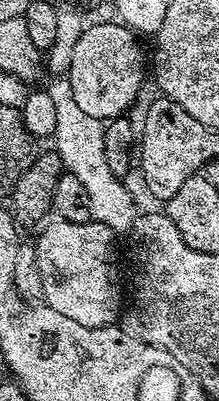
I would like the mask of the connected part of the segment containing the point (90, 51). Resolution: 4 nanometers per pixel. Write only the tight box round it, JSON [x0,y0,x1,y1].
[68,24,146,121]

